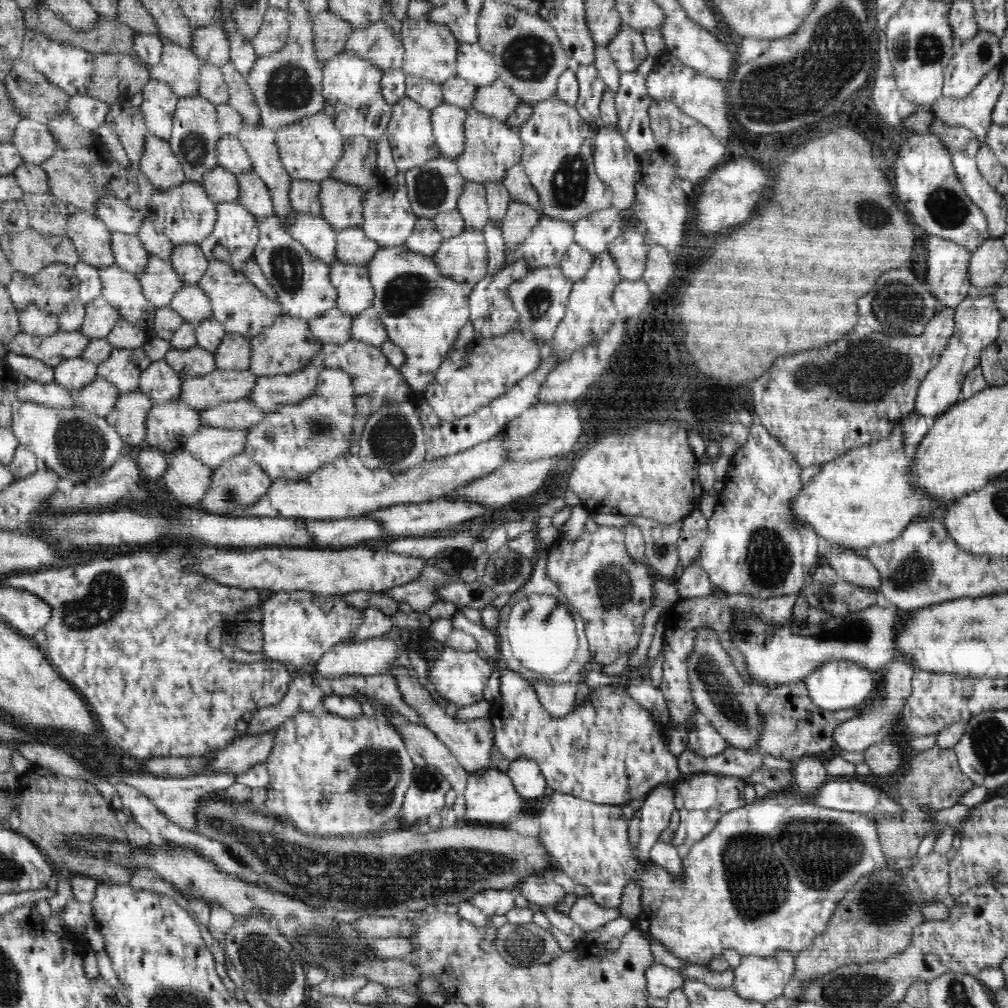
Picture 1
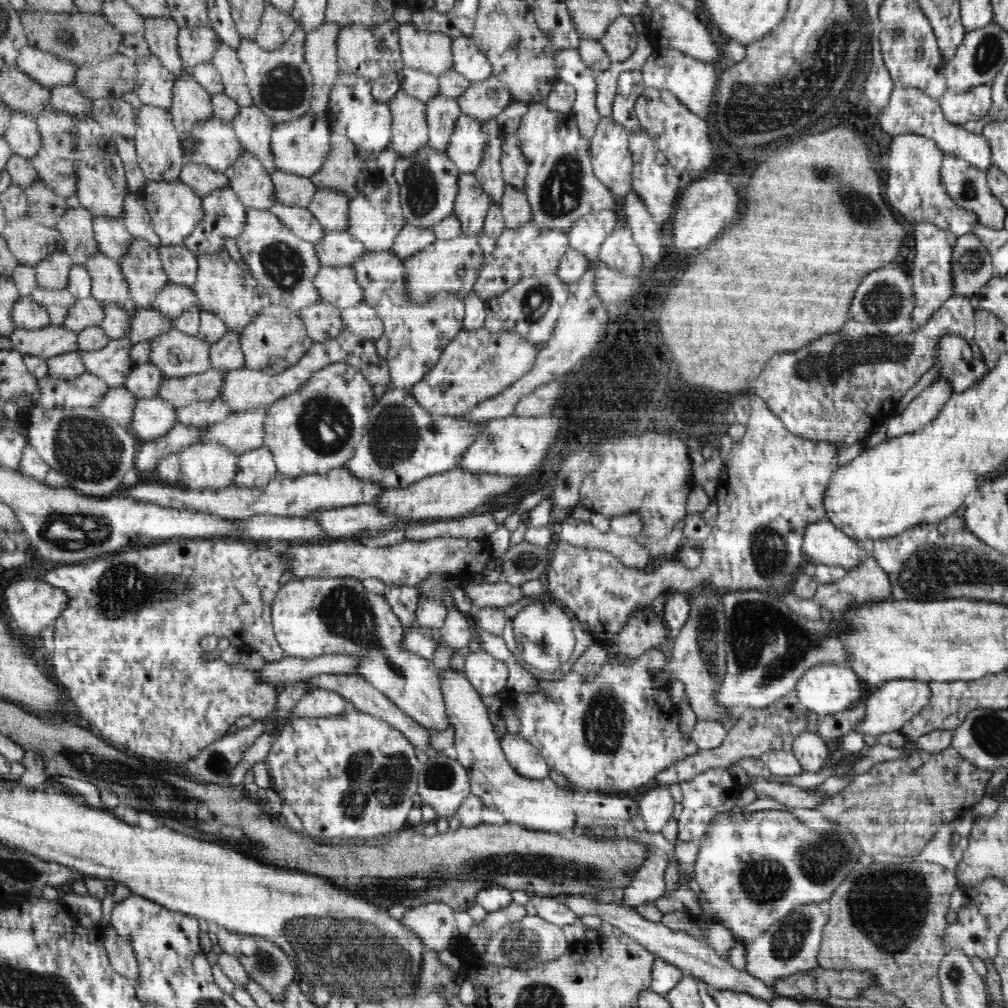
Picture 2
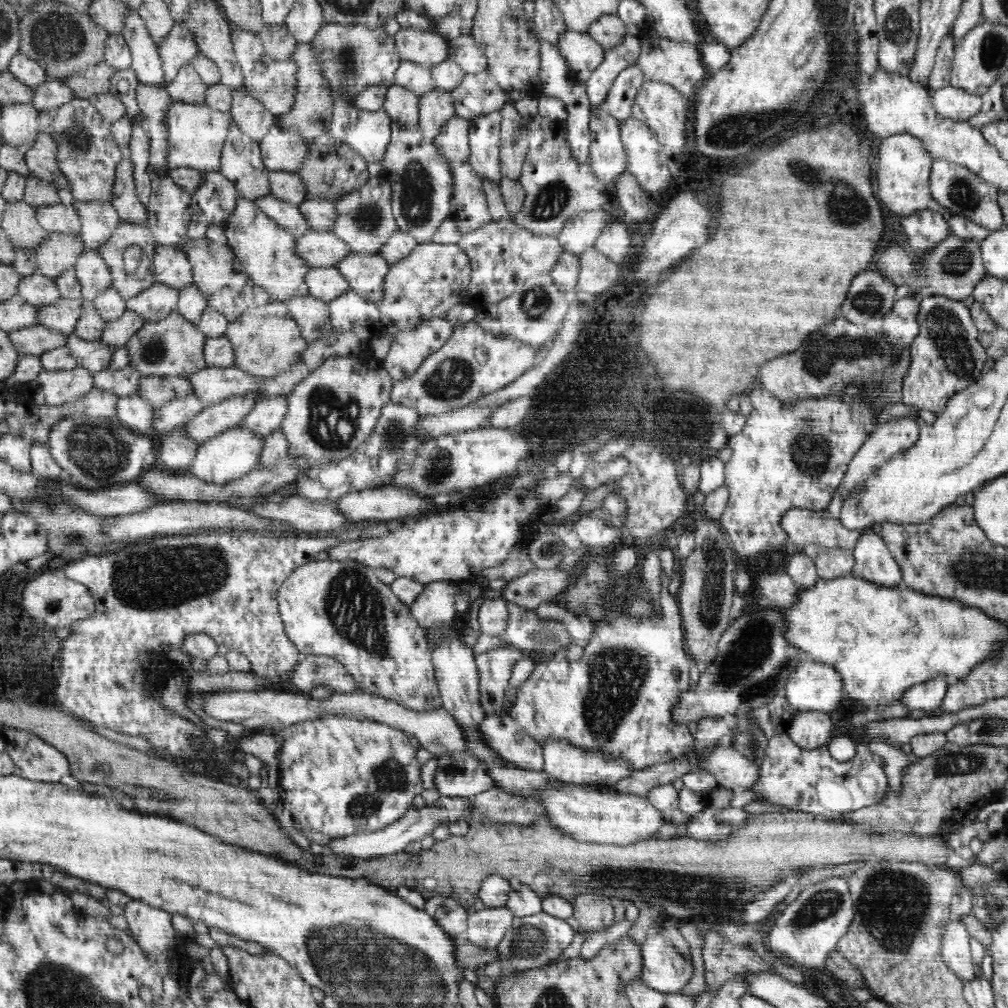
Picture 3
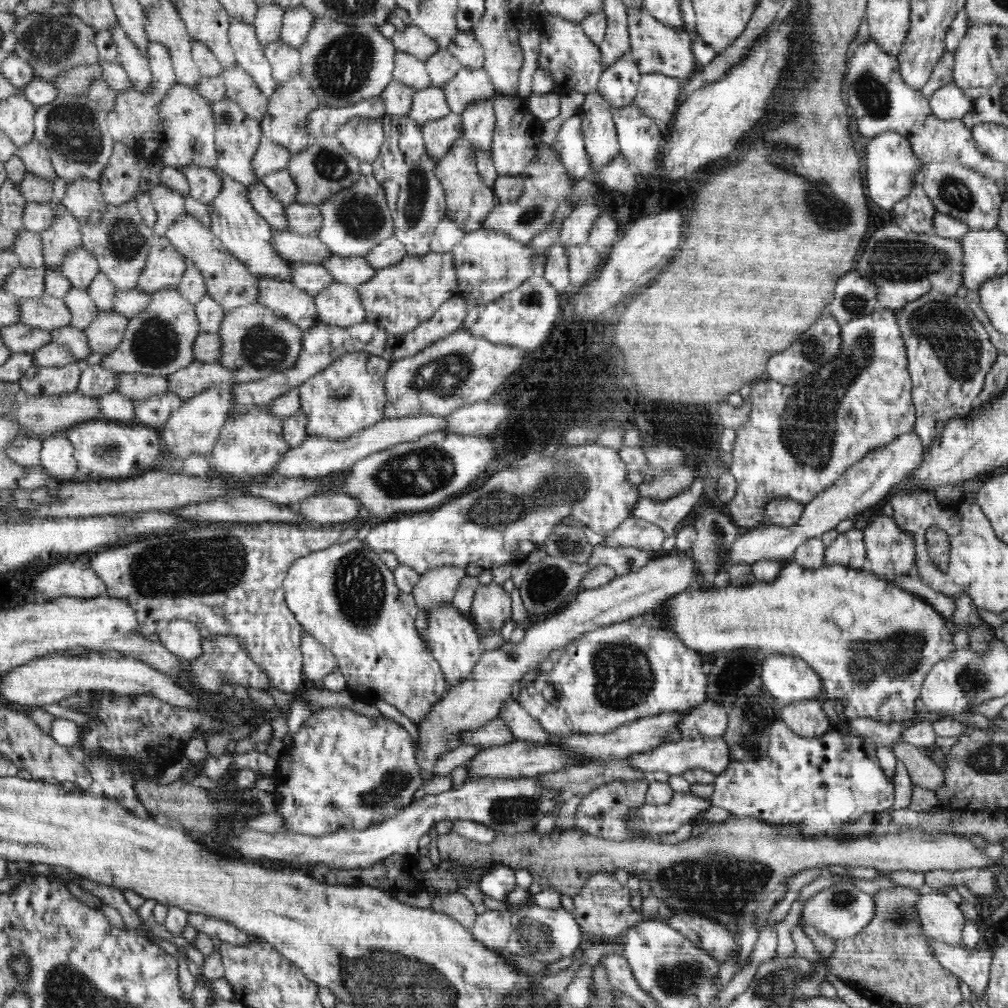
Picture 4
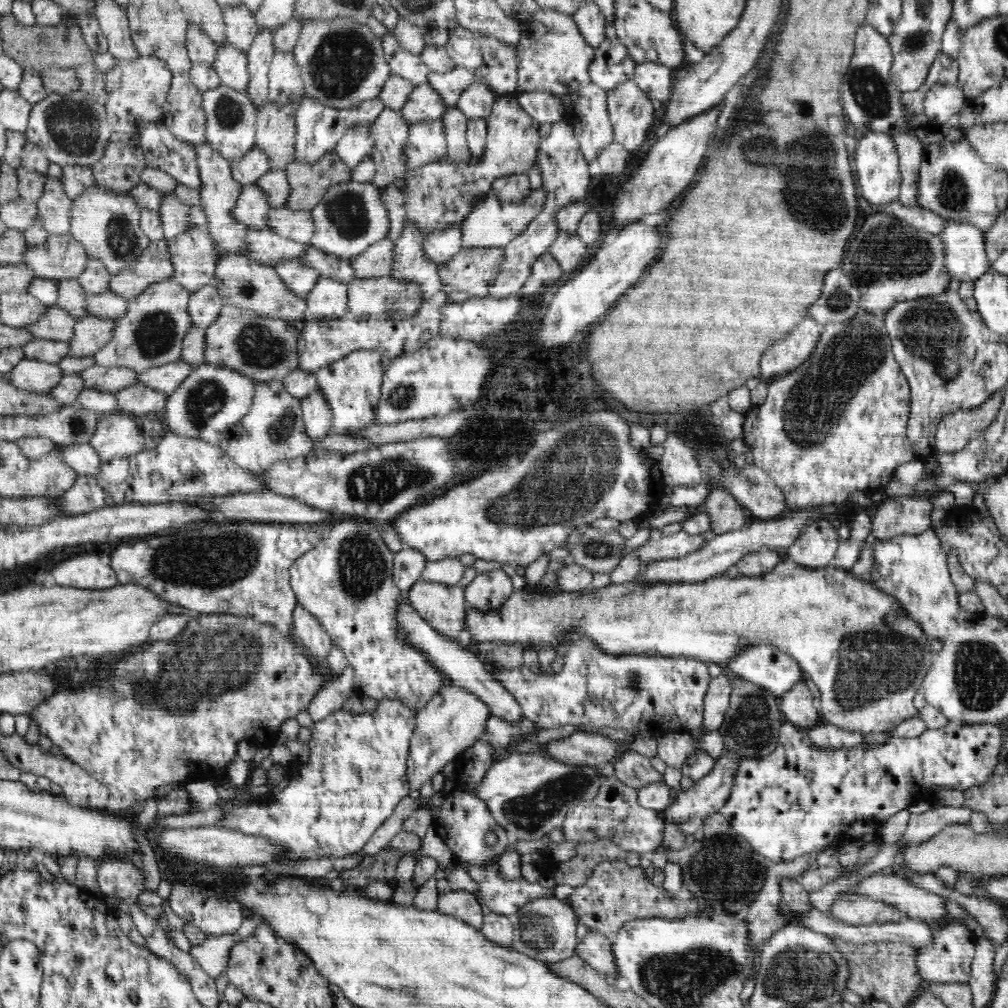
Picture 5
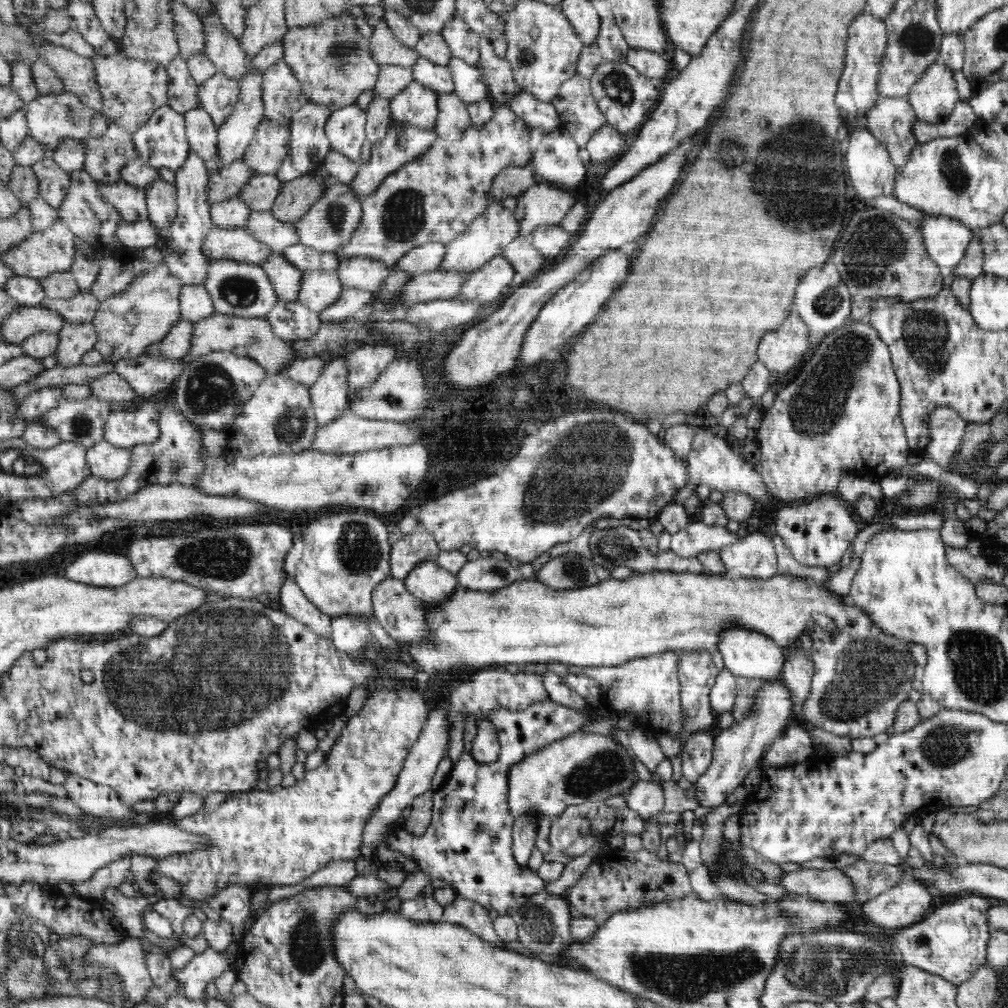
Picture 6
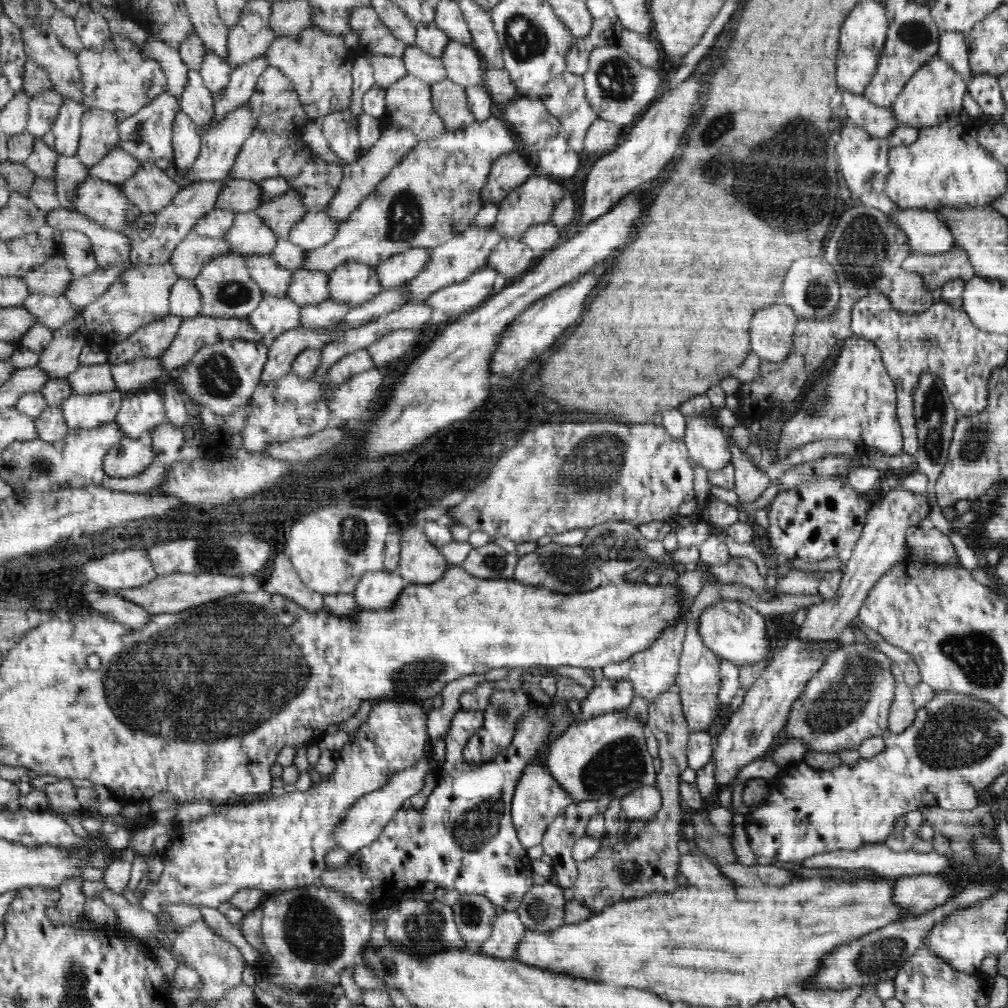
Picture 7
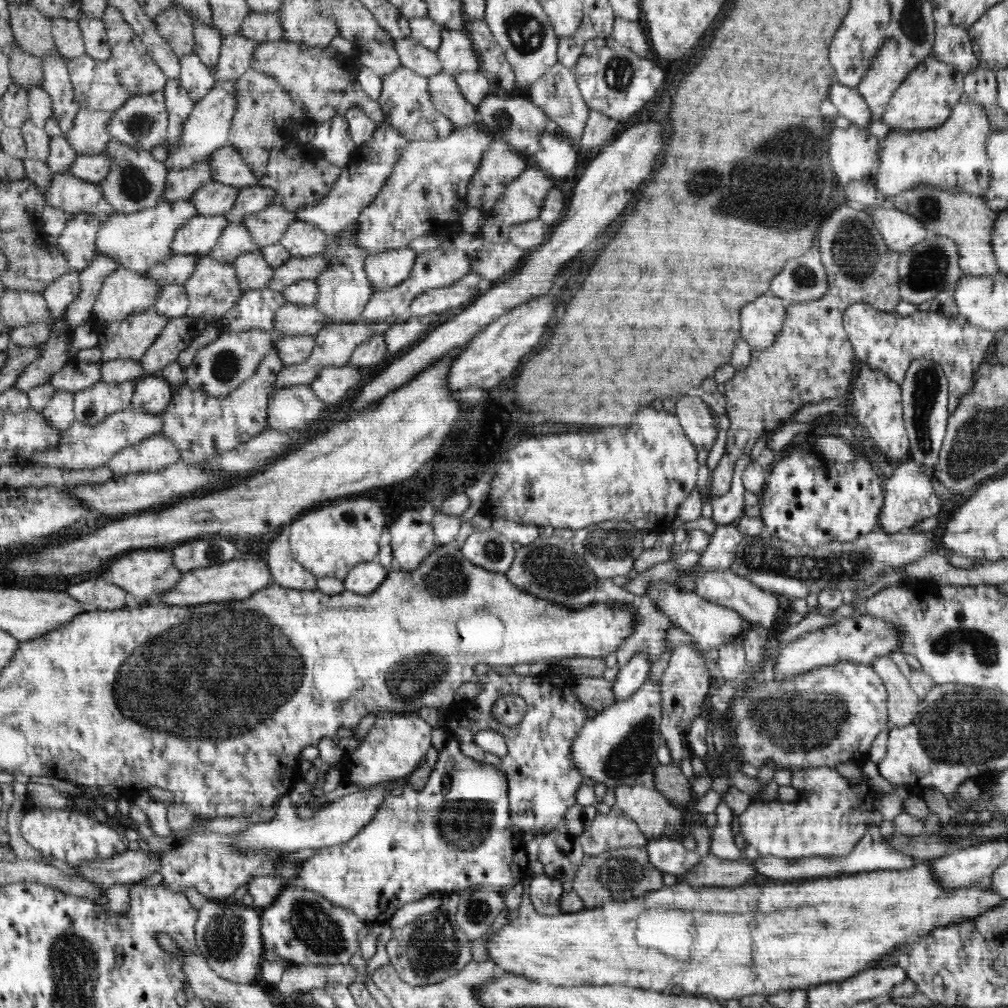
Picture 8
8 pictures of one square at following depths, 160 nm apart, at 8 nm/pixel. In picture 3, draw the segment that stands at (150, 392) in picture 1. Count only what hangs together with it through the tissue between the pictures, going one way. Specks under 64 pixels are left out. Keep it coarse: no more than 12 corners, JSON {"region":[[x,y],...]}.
{"region":[[138,369],[92,373],[94,388],[119,397],[136,395]]}

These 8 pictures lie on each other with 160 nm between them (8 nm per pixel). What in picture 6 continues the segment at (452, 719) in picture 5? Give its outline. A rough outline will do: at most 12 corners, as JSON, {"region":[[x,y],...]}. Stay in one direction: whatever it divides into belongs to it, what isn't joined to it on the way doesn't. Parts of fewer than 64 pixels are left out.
{"region":[[448,709],[429,710],[396,786],[364,826],[362,846],[384,834],[431,787],[450,747]]}

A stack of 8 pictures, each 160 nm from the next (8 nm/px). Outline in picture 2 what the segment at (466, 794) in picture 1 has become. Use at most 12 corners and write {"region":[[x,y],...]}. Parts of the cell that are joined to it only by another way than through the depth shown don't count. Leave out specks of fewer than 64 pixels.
{"region":[[462,670],[440,688],[471,793],[508,823],[622,832],[639,802],[520,776]]}

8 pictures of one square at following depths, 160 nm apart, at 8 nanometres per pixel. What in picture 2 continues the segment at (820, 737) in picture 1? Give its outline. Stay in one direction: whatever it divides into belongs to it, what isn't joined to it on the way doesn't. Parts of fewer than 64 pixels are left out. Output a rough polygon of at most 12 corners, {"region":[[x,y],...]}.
{"region":[[796,691],[737,715],[724,743],[662,770],[668,786],[770,750],[792,751],[803,731],[844,737],[860,704],[833,715],[806,708]]}

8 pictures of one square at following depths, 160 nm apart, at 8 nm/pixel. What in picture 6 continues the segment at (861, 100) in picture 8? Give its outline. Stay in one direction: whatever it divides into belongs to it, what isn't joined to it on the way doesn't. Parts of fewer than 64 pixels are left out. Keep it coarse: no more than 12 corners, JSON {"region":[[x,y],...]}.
{"region":[[908,96],[881,98],[864,117],[895,166],[918,143]]}

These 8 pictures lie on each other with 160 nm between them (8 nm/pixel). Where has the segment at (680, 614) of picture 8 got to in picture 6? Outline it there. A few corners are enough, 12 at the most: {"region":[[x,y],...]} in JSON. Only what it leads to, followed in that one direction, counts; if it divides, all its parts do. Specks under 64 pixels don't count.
{"region":[[741,626],[720,632],[725,668],[743,680],[781,678],[787,650]]}

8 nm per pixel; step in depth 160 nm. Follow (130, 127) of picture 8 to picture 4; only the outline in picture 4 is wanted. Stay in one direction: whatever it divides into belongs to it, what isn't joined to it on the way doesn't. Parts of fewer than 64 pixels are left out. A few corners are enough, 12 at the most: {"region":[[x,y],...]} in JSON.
{"region":[[195,164],[178,169],[189,195],[210,204],[222,190],[222,177]]}

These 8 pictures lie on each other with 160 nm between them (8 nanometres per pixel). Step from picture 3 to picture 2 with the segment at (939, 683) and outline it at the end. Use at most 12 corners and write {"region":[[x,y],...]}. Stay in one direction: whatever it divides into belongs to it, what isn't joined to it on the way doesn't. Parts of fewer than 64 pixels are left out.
{"region":[[919,680],[880,685],[861,705],[854,731],[878,736],[902,726],[929,703]]}

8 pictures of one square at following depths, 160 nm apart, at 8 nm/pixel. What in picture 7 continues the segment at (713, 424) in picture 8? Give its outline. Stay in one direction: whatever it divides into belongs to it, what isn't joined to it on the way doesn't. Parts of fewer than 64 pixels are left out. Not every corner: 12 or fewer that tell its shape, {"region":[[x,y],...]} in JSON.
{"region":[[688,415],[685,446],[706,472],[731,464],[725,430]]}

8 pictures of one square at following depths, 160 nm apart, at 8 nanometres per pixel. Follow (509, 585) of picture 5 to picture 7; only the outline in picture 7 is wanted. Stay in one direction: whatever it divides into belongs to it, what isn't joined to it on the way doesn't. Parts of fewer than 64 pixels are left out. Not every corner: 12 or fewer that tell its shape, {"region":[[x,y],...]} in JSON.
{"region":[[493,541],[460,564],[474,578],[512,580],[517,556]]}

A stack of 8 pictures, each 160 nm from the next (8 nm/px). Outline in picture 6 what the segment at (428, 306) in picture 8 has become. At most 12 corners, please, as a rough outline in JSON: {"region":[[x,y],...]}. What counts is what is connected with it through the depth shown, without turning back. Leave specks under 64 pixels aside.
{"region":[[494,256],[470,273],[456,298],[492,302],[510,288],[514,267]]}

